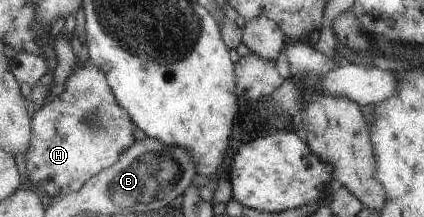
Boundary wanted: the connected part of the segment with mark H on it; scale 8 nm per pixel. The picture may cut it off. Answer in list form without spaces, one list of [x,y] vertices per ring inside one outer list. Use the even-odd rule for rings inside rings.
[[[87,59],[72,67],[67,77],[66,89],[47,105],[41,104],[30,119],[30,136],[24,151],[26,177],[43,186],[46,195],[62,196],[79,190],[99,170],[115,163],[117,158],[133,143],[133,123],[128,113],[117,103],[104,73]]]

